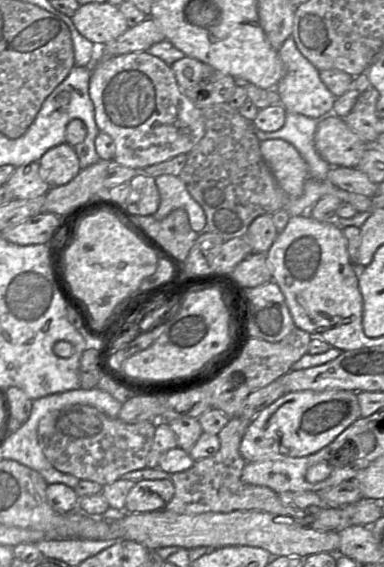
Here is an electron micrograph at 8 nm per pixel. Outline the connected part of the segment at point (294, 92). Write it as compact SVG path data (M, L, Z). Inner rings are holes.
M292 37L287 38L278 50L284 65L284 76L275 87L280 104L289 113L301 114L315 120L332 113L336 97L327 89L319 77L319 71L298 50Z

